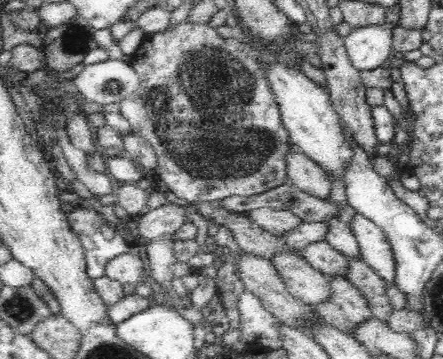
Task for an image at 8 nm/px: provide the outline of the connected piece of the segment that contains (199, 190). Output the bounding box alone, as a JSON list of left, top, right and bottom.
[119,17,290,203]

